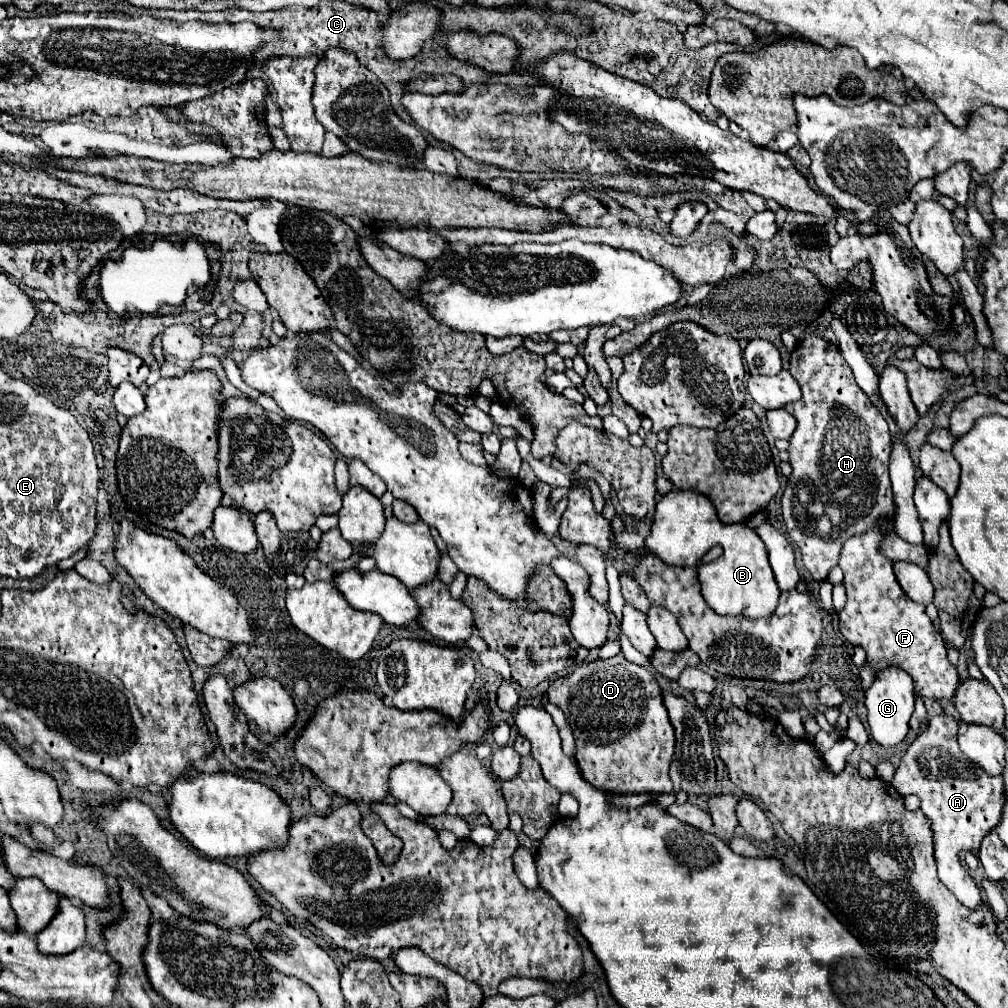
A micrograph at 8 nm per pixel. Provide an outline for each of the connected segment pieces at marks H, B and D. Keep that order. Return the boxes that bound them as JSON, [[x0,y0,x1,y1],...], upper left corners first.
[[783,336,927,582],[645,490,779,618],[547,652,675,794]]

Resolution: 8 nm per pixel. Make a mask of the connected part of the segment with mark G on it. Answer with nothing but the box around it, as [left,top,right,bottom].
[865,668,915,746]

